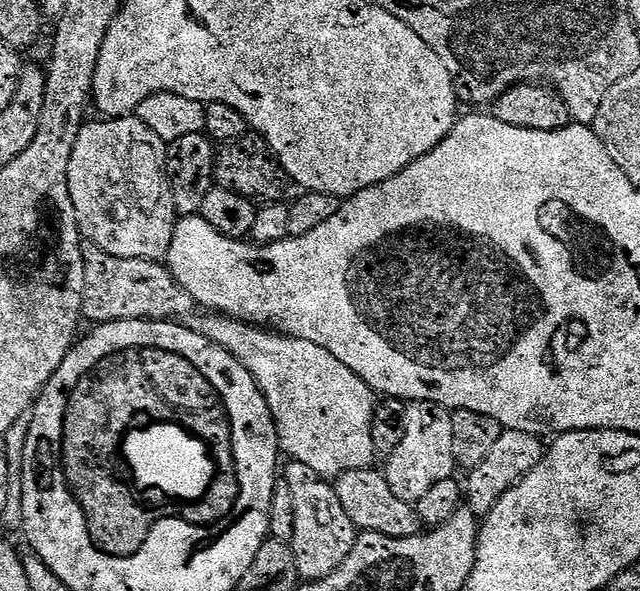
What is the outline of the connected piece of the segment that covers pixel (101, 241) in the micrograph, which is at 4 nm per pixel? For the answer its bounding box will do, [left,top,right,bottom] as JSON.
[67,117,179,260]

